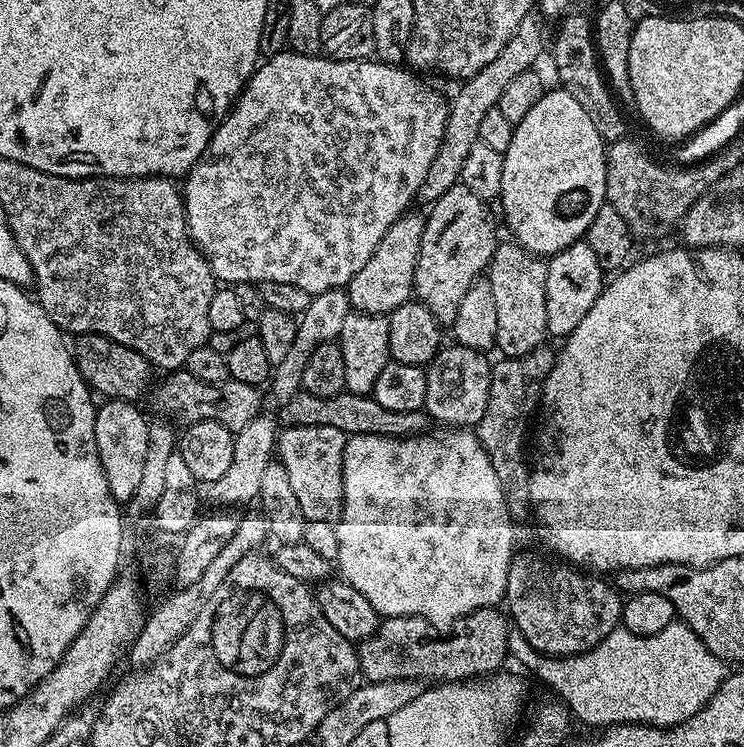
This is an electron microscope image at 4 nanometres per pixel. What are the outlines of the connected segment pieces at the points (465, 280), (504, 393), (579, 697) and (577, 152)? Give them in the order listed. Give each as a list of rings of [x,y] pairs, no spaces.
[[[464,184],[450,186],[442,198],[438,198],[427,209],[422,234],[422,246],[416,259],[413,276],[415,299],[434,314],[442,326],[451,325],[458,314],[458,302],[466,295],[466,290],[492,261],[498,243],[496,220],[489,205],[474,190],[466,190]]]
[[[548,346],[535,348],[525,356],[509,356],[500,358],[492,364],[490,378],[490,394],[486,398],[486,410],[474,431],[490,462],[494,466],[494,474],[498,474],[498,482],[502,484],[504,497],[508,503],[508,513],[513,521],[529,519],[528,502],[529,461],[524,461],[524,439],[528,436],[528,423],[532,415],[537,415],[538,405],[542,400],[544,379],[550,374],[552,363],[556,360],[556,352]]]
[[[673,622],[666,626],[666,630],[649,636],[630,634],[623,626],[618,626],[598,646],[590,650],[580,652],[577,656],[544,656],[536,652],[526,638],[518,634],[508,637],[508,656],[516,659],[525,673],[533,672],[548,688],[557,692],[559,699],[573,717],[576,716],[584,724],[596,728],[592,730],[603,730],[612,728],[615,724],[650,724],[654,728],[673,728],[675,724],[686,722],[698,710],[714,698],[714,694],[722,686],[726,675],[726,664],[710,654],[694,634],[683,622]]]
[[[556,86],[556,89],[545,91],[542,98],[538,98],[538,102],[534,102],[534,106],[527,111],[526,116],[522,118],[522,122],[518,122],[514,130],[514,138],[510,138],[510,146],[504,151],[504,165],[502,166],[502,191],[498,197],[498,204],[504,207],[504,220],[508,223],[508,228],[512,231],[511,239],[517,244],[521,244],[528,252],[541,258],[551,258],[554,254],[558,254],[562,250],[566,250],[566,246],[570,246],[575,240],[581,239],[587,233],[590,222],[594,222],[594,214],[598,214],[598,210],[606,203],[604,195],[606,194],[606,142],[598,134],[598,130],[594,126],[594,122],[590,122],[590,114],[586,114],[586,110],[582,110],[582,102],[578,102],[578,98],[574,98],[563,87]]]

